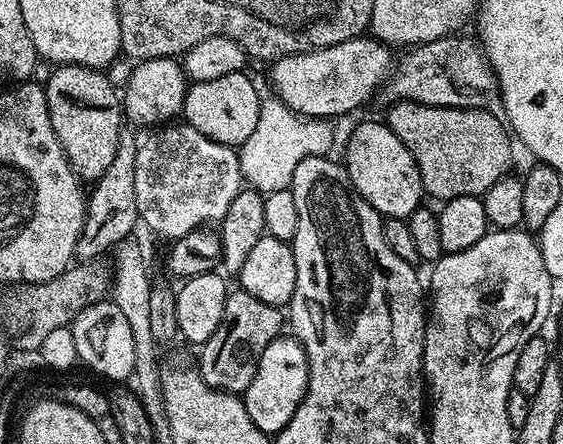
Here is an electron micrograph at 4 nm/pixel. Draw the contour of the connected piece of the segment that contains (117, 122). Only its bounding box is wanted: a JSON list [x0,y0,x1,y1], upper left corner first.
[43,65,123,182]

